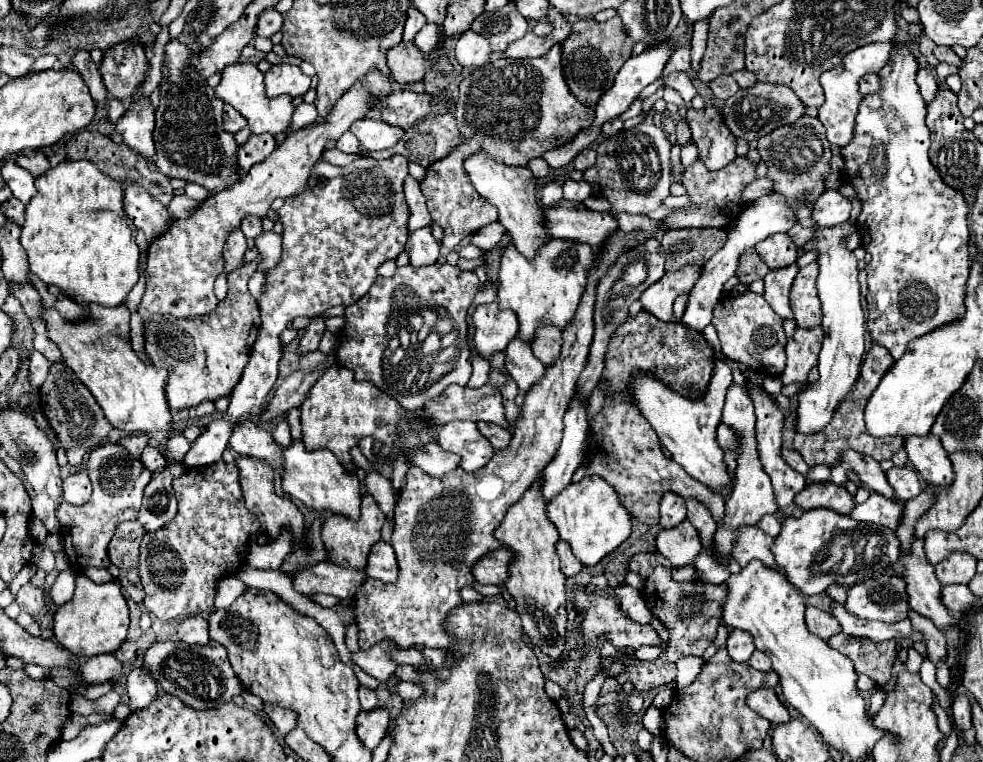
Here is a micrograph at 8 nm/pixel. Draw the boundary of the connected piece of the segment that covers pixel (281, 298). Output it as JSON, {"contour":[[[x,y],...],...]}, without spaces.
{"contour":[[[400,154],[386,158],[386,160],[372,160],[372,158],[356,158],[350,166],[332,166],[324,160],[314,164],[314,174],[324,176],[326,184],[316,184],[314,188],[306,188],[304,192],[290,196],[284,200],[284,206],[278,210],[278,216],[284,224],[282,232],[282,260],[280,264],[266,274],[266,288],[264,298],[260,300],[260,334],[252,346],[250,360],[244,368],[244,374],[238,386],[230,394],[230,404],[226,416],[208,424],[206,432],[192,444],[188,454],[184,456],[186,466],[208,466],[210,462],[218,462],[224,448],[228,446],[232,428],[248,416],[254,408],[262,408],[266,396],[274,388],[278,378],[278,362],[284,354],[284,344],[280,342],[282,330],[296,318],[296,316],[320,316],[332,306],[350,306],[356,302],[378,278],[376,270],[386,260],[396,260],[398,254],[404,250],[408,240],[408,218],[410,208],[406,204],[402,182],[408,174],[408,160]]]}

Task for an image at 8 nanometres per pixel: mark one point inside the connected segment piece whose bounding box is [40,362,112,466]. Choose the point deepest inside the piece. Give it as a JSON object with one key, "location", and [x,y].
{"location":[79,423]}

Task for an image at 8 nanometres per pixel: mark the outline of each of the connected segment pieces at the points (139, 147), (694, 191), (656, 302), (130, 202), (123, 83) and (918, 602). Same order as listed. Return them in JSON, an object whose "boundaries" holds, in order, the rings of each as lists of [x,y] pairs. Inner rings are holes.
{"boundaries":[[[[140,92],[134,94],[132,104],[116,124],[116,134],[126,146],[130,146],[130,150],[134,150],[146,160],[154,160],[154,154],[156,154],[154,138],[152,138],[154,108],[150,106],[148,100],[142,102],[138,98],[140,98]]],[[[736,158],[734,162],[730,162],[730,166],[712,172],[712,170],[706,170],[706,166],[702,166],[702,160],[696,160],[690,168],[684,168],[684,178],[682,178],[682,186],[690,194],[690,204],[674,210],[664,220],[666,226],[668,228],[702,228],[702,226],[724,228],[728,226],[730,218],[734,218],[734,214],[738,214],[742,206],[740,192],[744,190],[748,182],[754,180],[754,168],[756,166],[748,158]]],[[[686,264],[682,270],[666,272],[658,282],[654,282],[640,298],[642,308],[654,314],[658,320],[670,322],[674,320],[672,304],[676,296],[690,294],[694,284],[698,282],[702,274],[702,266],[698,264]]],[[[126,186],[124,210],[128,218],[134,222],[134,226],[146,234],[148,242],[158,238],[158,234],[162,234],[162,230],[170,226],[168,210],[158,200],[150,198],[150,194],[146,194],[146,190],[142,190],[140,186]]],[[[126,40],[114,44],[102,58],[100,74],[110,96],[118,100],[130,100],[132,94],[144,84],[148,72],[148,60],[140,42]]],[[[916,538],[912,544],[912,554],[900,554],[898,562],[894,562],[892,568],[906,580],[906,590],[910,598],[908,602],[912,610],[930,618],[940,630],[946,626],[958,626],[962,622],[962,616],[952,616],[942,602],[942,584],[938,582],[934,566],[924,554],[924,540]]]]}

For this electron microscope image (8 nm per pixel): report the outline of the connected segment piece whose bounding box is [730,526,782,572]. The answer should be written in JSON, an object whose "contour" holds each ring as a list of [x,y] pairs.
{"contour":[[[738,526],[736,532],[738,534],[732,542],[732,554],[730,556],[742,568],[746,568],[750,564],[750,560],[760,560],[766,568],[782,572],[782,568],[774,560],[772,548],[770,548],[770,546],[774,546],[774,538],[770,538],[768,534],[764,534],[756,526]]]}

